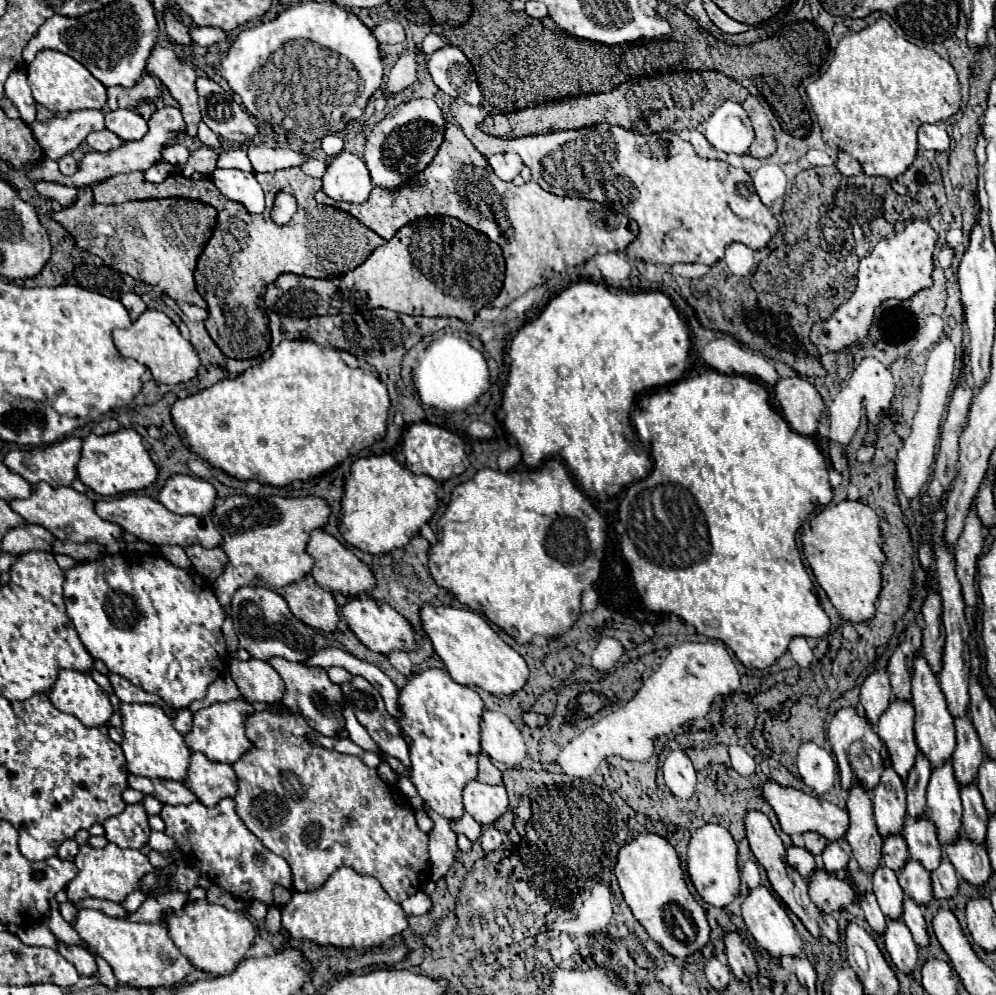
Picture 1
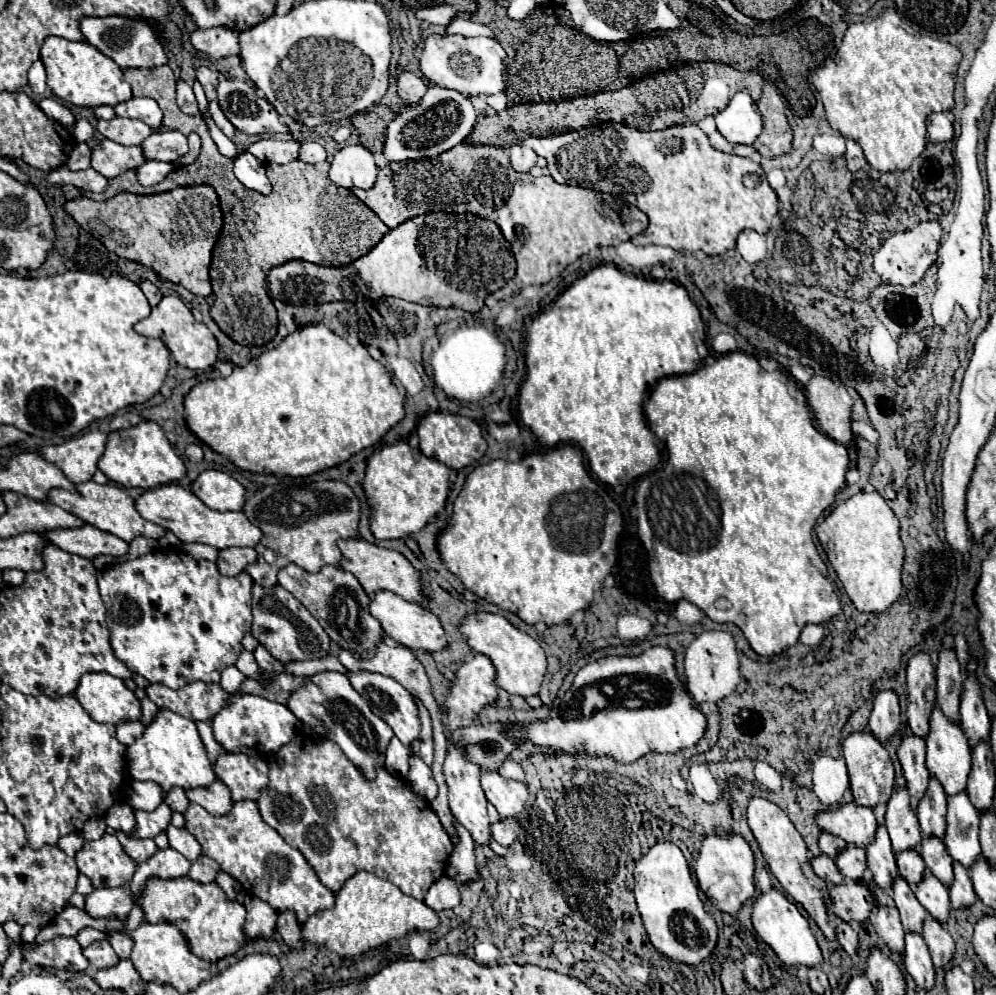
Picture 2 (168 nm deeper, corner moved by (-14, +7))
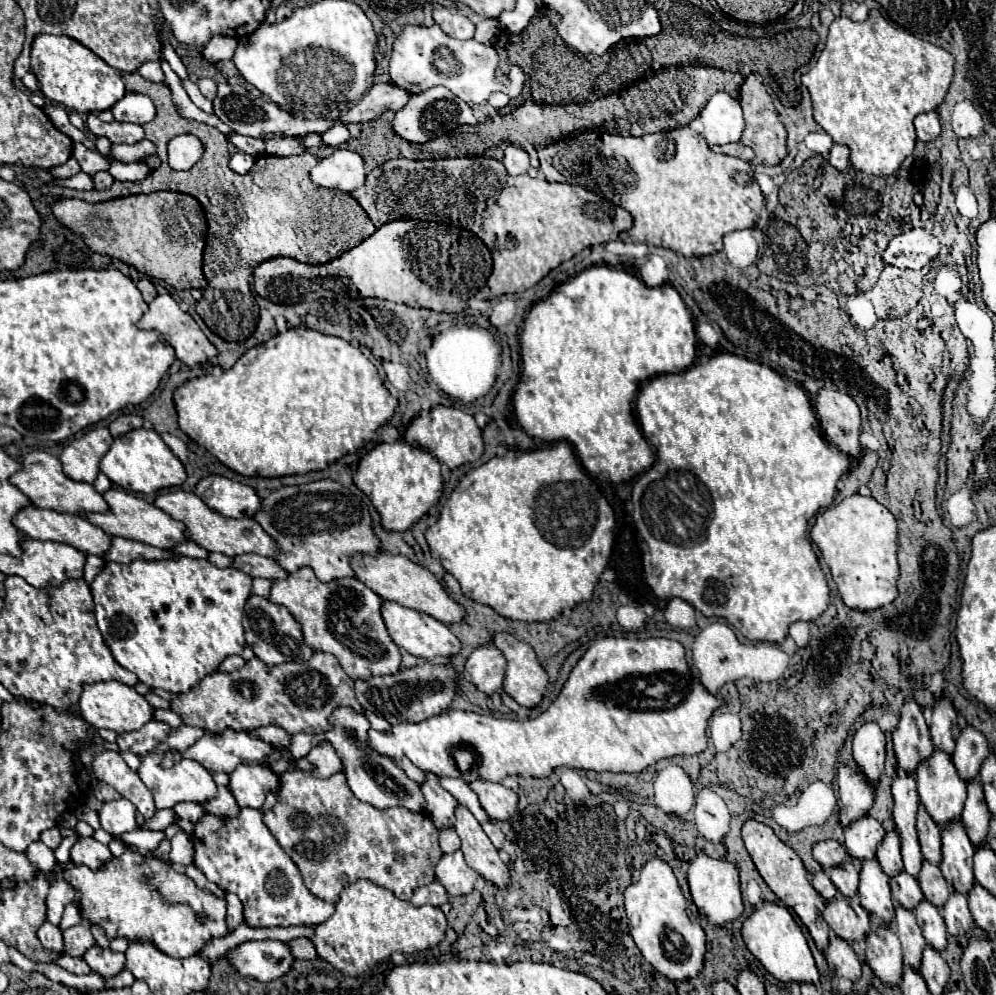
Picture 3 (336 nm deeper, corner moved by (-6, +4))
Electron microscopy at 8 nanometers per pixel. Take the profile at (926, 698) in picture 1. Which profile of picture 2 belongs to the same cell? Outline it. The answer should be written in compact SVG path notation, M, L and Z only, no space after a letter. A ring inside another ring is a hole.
M934 708L932 718L930 718L930 736L926 738L926 768L942 784L942 788L948 796L954 796L954 794L966 790L966 780L968 780L968 774L972 768L968 740L964 736L960 724L952 724L938 708Z

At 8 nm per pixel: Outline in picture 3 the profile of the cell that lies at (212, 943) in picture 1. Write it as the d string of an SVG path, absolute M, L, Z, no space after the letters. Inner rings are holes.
M126 851L122 857L114 857L98 871L68 863L60 865L58 875L48 873L48 877L64 877L76 891L82 893L82 917L100 925L108 939L148 939L170 957L184 959L198 955L210 939L224 937L228 933L226 901L198 889L190 877L178 873L170 867L170 863L152 855Z

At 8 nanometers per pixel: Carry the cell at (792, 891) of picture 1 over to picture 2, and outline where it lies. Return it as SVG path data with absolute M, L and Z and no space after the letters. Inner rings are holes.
M758 796L750 800L746 818L748 818L748 826L752 828L752 834L762 850L762 856L768 862L770 872L778 878L778 882L782 884L786 894L790 894L798 904L802 904L802 908L818 924L822 934L828 940L834 940L836 916L832 912L828 912L828 908L826 908L826 882L814 874L810 860L808 860L806 842L802 840L802 836L798 834L798 830L790 822L790 818L776 804L768 802L766 798L758 798Z

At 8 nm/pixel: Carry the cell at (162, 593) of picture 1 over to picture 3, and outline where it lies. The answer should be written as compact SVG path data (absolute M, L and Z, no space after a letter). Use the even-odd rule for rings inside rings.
M136 559L128 565L106 563L90 583L96 605L98 629L112 651L116 663L132 671L144 685L172 693L186 693L194 683L218 669L218 663L230 655L240 655L246 639L242 629L244 603L252 591L252 577L226 567L218 569L206 559Z

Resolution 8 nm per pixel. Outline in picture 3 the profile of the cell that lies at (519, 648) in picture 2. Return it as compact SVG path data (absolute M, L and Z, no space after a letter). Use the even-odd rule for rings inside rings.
M492 633L492 645L504 655L506 659L506 673L504 673L504 691L516 701L520 703L522 707L538 707L540 701L542 701L542 695L548 687L548 675L546 671L542 669L542 665L538 663L538 657L534 653L534 649L516 639L514 635L510 633Z

